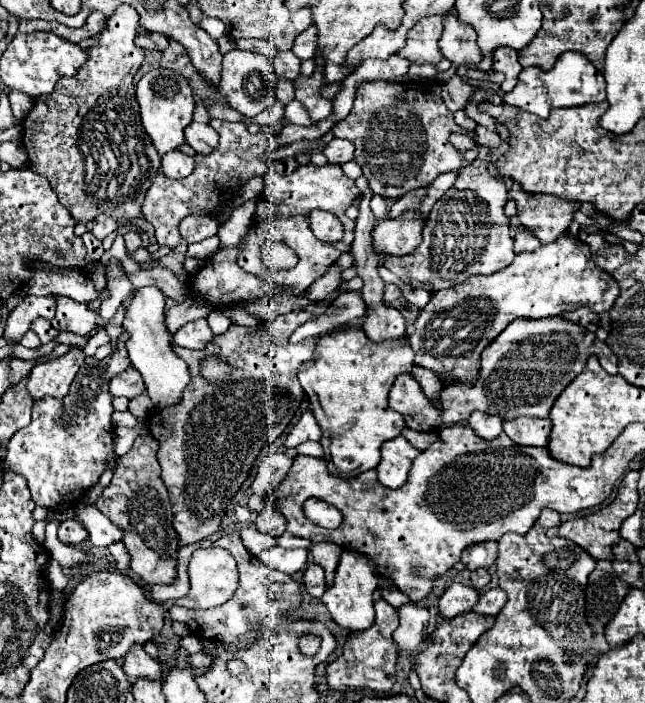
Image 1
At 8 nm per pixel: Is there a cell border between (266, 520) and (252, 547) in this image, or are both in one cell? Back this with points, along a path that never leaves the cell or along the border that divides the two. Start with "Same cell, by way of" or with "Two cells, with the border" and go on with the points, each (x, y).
Two cells, with the border (253, 525), (256, 526), (256, 528), (259, 529), (261, 533), (264, 533), (265, 535), (268, 535), (269, 537), (275, 539)

